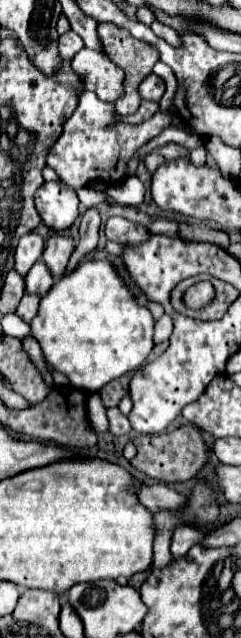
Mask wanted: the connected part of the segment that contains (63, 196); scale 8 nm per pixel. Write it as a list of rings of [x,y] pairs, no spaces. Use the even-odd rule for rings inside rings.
[[[43,183],[35,193],[35,205],[41,221],[55,229],[69,229],[79,215],[77,193],[65,183]]]

